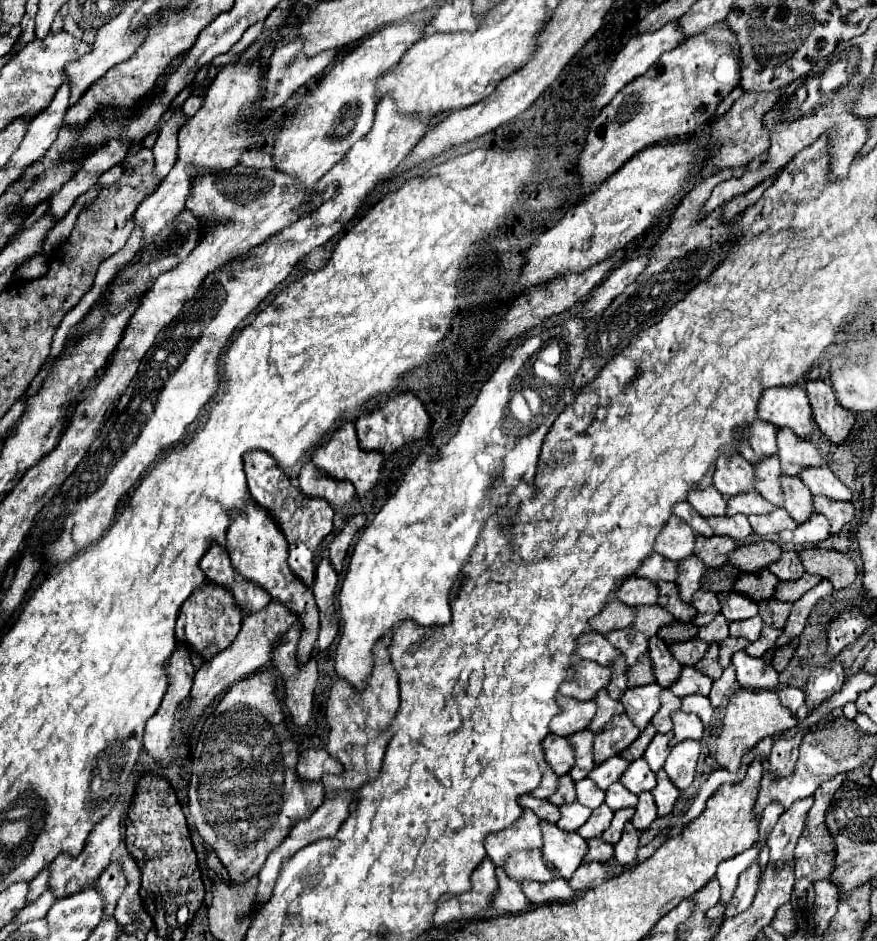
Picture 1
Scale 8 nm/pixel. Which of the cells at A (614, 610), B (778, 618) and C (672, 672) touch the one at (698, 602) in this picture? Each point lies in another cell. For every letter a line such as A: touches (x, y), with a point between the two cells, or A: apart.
A: apart
B: apart
C: apart

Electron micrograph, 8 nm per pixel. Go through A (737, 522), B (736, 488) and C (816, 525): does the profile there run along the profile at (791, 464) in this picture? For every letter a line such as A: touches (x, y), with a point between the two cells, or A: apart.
A: apart
B: apart
C: apart

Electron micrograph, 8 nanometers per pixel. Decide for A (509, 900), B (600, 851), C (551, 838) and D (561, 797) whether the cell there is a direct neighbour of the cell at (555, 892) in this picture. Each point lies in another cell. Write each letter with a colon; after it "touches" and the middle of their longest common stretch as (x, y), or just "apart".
A: touches (524, 894)
B: apart
C: touches (561, 877)
D: apart

